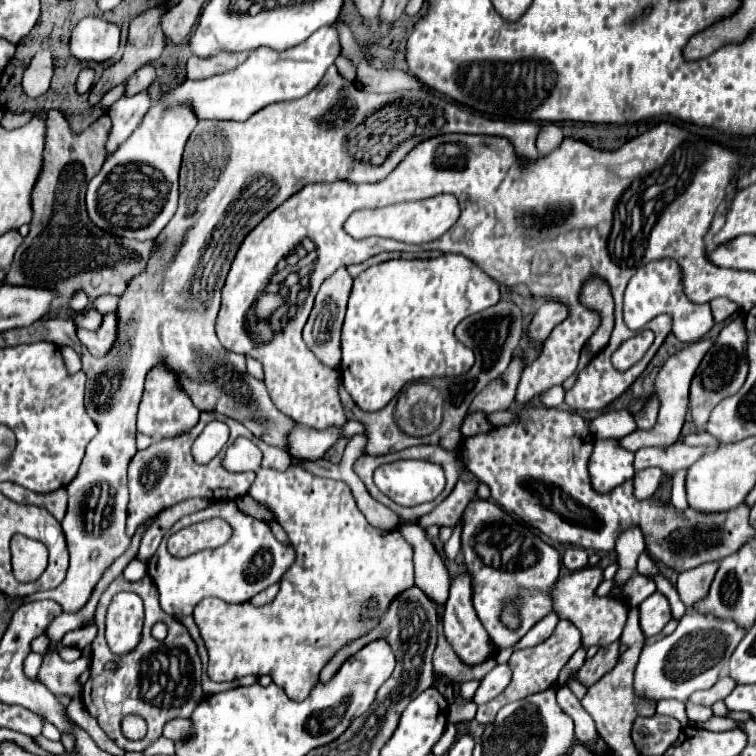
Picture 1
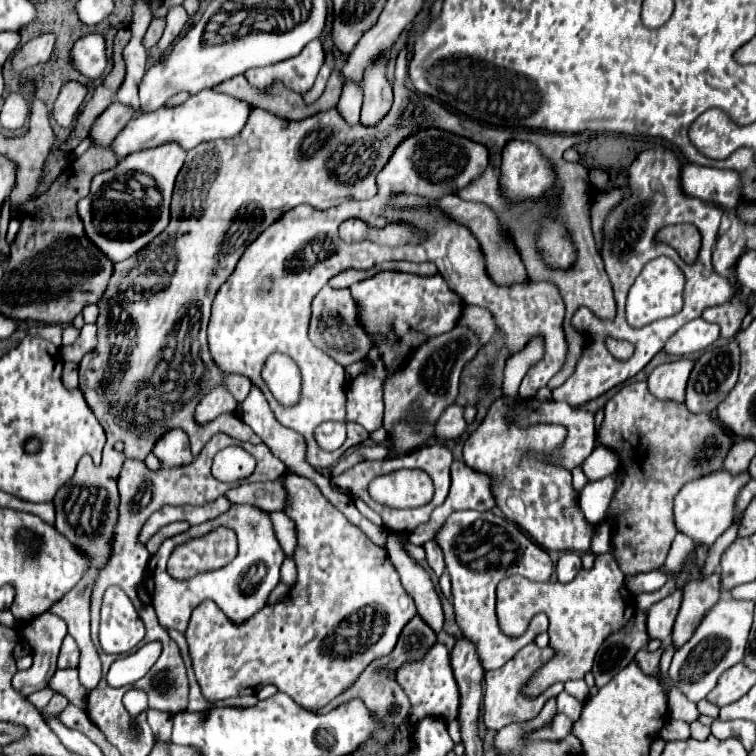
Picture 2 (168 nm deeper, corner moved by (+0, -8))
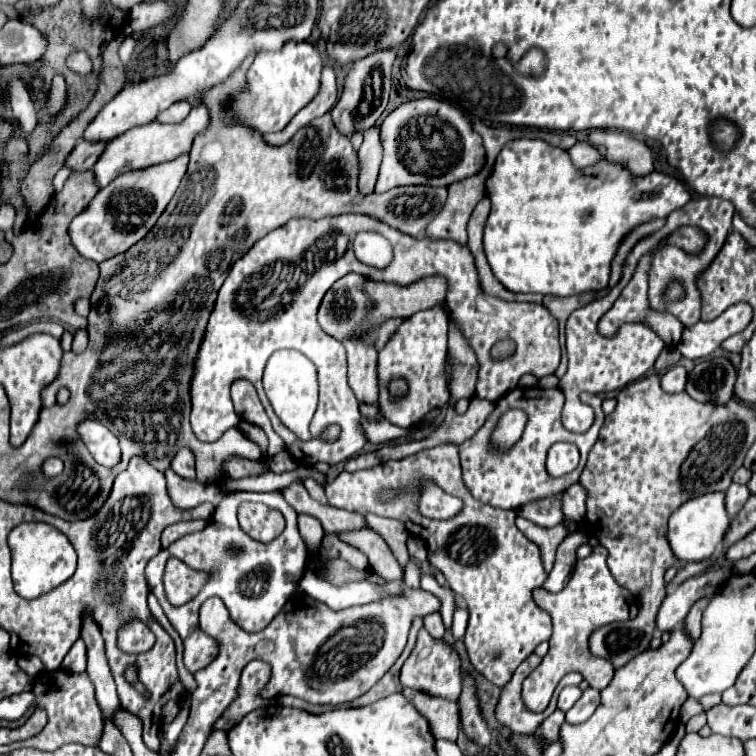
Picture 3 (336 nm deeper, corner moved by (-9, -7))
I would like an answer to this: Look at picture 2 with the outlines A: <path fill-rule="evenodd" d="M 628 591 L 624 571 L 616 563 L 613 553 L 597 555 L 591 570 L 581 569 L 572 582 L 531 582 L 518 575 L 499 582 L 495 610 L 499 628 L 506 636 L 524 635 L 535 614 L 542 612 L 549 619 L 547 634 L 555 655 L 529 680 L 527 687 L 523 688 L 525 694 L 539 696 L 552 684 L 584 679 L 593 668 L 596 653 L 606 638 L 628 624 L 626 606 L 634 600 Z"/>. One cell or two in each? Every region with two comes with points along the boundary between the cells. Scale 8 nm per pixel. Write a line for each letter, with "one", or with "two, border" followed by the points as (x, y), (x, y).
A: one

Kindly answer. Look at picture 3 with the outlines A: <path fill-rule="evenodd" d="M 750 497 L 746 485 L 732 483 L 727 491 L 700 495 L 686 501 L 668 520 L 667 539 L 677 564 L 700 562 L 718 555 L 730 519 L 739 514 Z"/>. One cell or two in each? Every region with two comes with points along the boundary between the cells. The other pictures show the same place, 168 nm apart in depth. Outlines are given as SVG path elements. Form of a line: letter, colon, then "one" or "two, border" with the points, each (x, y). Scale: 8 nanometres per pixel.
A: two, border (724, 491), (724, 508), (730, 518)

